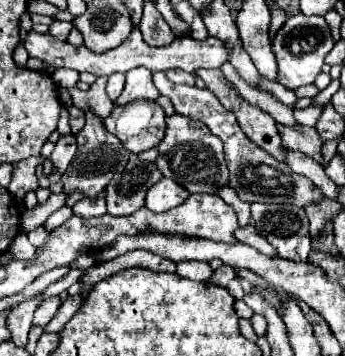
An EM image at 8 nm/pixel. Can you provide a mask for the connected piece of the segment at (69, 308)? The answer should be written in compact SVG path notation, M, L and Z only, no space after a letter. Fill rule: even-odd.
M79 295L67 297L67 301L59 307L59 311L55 313L55 317L51 319L51 323L45 325L43 331L45 331L45 333L61 333L63 325L67 325L67 321L77 313L77 309L81 307L81 303L83 303L83 299L81 299Z

